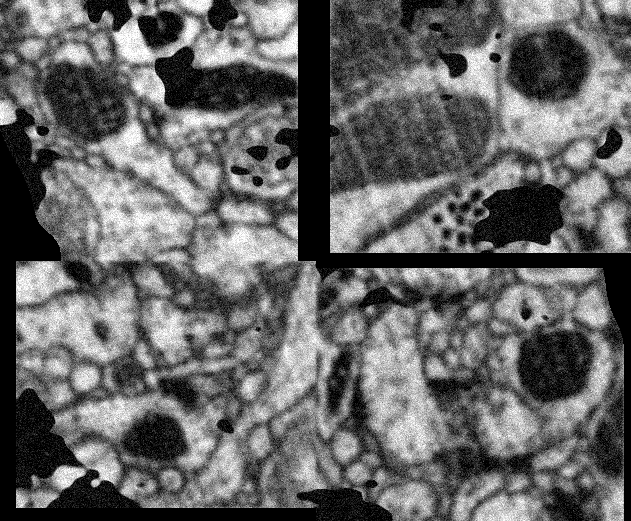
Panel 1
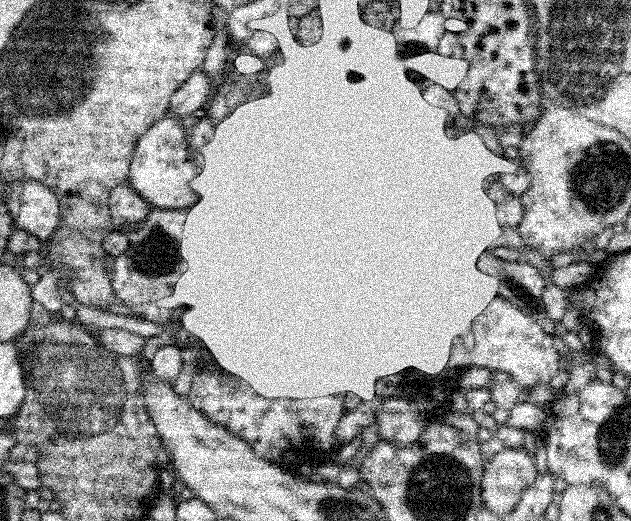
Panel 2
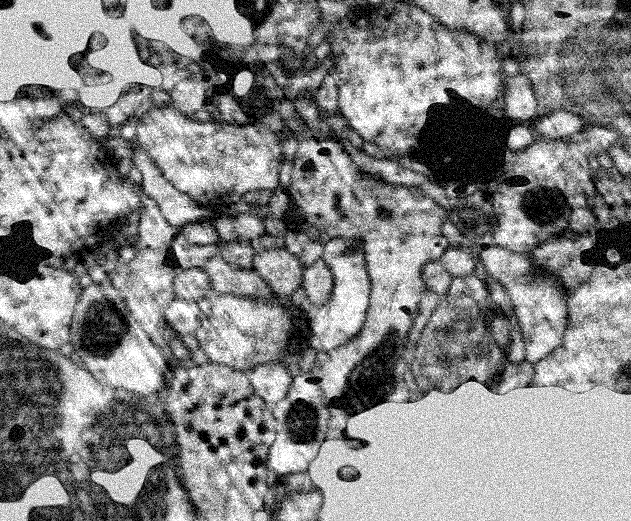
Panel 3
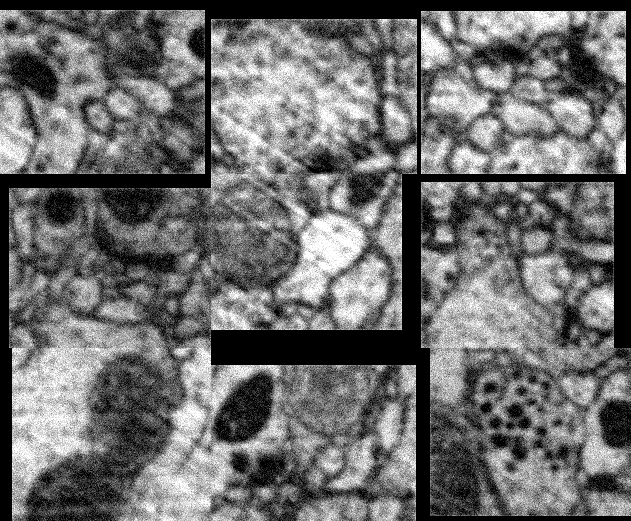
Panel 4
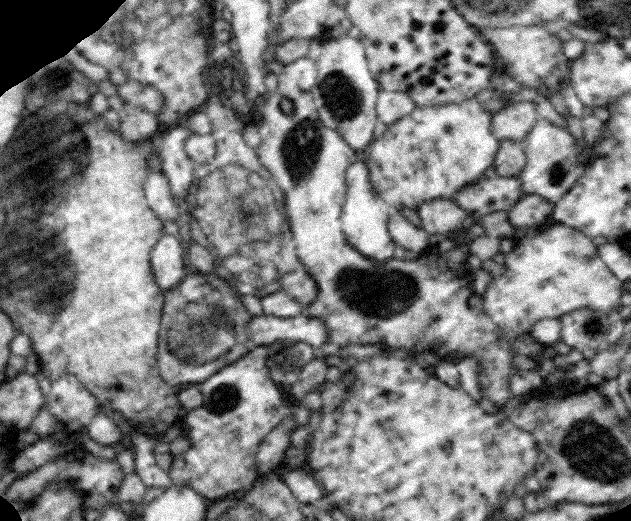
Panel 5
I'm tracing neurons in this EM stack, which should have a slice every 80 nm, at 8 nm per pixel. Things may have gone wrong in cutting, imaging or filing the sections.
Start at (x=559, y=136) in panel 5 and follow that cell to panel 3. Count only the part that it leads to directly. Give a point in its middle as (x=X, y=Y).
(x=155, y=233)

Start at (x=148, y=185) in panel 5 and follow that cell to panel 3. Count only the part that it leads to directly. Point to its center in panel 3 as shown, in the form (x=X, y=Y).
(x=516, y=378)

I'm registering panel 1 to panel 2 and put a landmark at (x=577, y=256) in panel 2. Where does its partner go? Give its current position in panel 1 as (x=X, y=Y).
(x=622, y=56)

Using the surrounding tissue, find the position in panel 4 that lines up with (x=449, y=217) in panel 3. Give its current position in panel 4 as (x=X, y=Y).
(x=115, y=58)

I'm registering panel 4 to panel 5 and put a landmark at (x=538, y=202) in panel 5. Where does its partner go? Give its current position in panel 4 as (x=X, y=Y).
(x=475, y=82)

